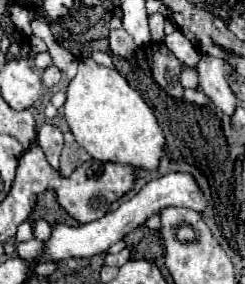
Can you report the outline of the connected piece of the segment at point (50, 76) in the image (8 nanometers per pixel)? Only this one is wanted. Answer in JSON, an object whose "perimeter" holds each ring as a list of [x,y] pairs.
{"perimeter":[[[49,65],[43,73],[43,85],[45,87],[55,87],[59,83],[59,79],[61,79],[61,69],[55,67],[55,65]]]}

